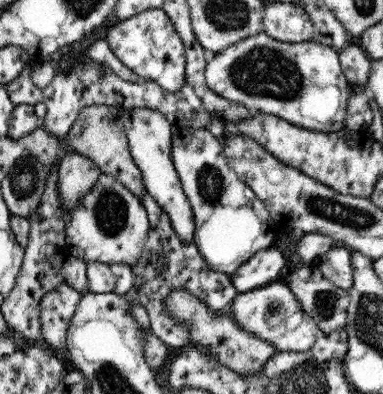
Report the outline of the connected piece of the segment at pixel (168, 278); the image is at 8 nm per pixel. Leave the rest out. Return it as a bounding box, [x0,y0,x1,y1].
[125,213,239,348]

